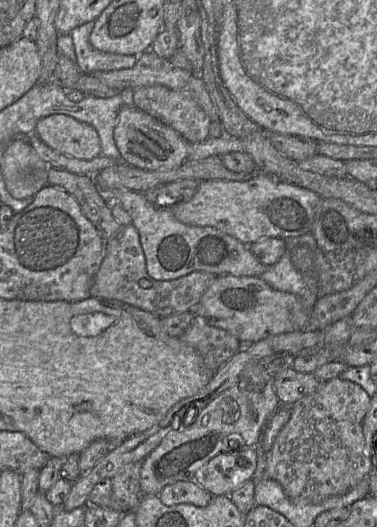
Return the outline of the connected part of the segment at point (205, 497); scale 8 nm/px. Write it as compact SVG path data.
M194 480L179 481L167 485L158 496L162 503L167 506L189 503L198 507L206 507L214 498L209 491Z

